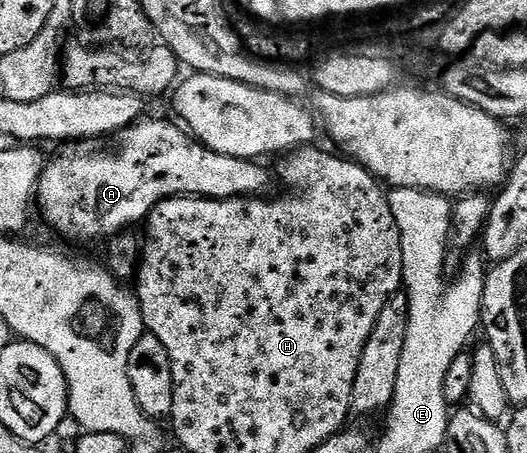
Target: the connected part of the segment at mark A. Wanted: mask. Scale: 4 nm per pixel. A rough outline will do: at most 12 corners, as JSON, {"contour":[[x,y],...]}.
{"contour":[[150,115],[112,149],[67,143],[37,209],[71,241],[114,238],[170,197],[249,197],[266,164]]}

